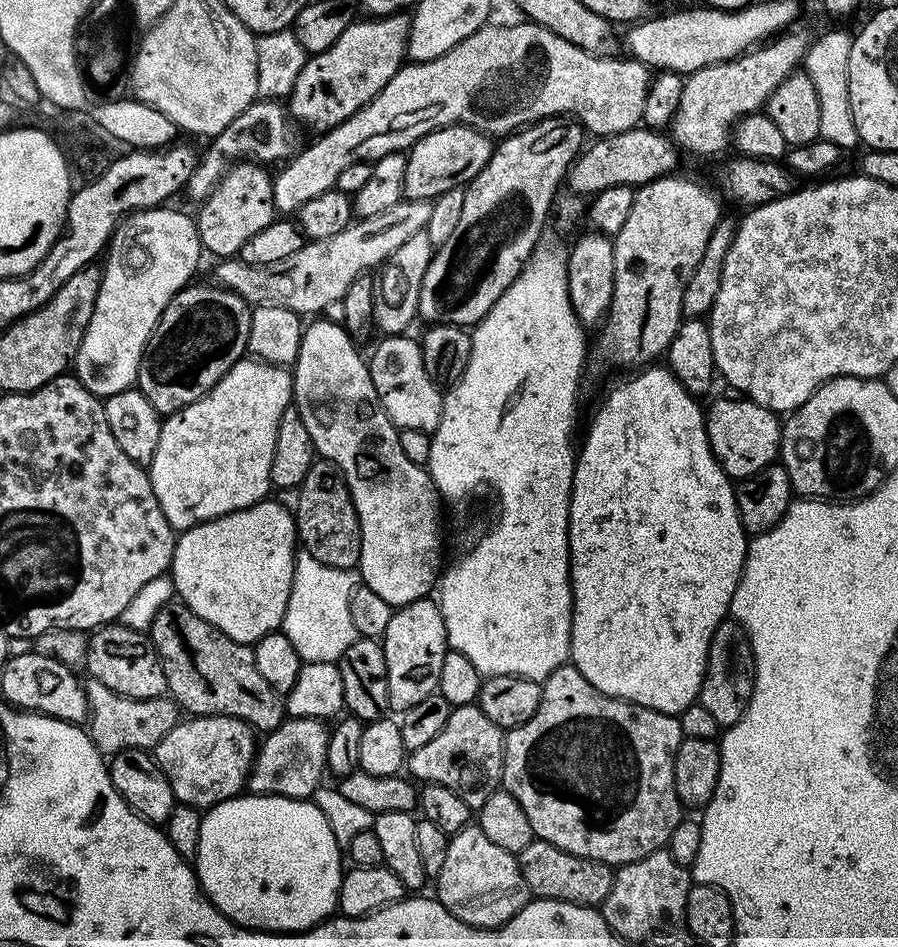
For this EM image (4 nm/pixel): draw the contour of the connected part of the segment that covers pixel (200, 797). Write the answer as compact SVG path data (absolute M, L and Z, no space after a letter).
M192 716L181 719L162 738L154 749L154 755L160 769L172 783L177 801L207 810L245 791L257 747L258 740L253 729L238 718Z

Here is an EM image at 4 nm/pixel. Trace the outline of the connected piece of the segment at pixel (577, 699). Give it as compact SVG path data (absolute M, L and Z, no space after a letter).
M565 662L543 680L542 702L538 702L534 718L530 718L530 722L522 722L522 726L511 729L505 735L502 788L503 791L514 794L514 798L518 798L518 806L522 806L535 839L545 840L550 842L550 846L558 846L558 850L566 850L570 854L578 854L582 858L590 858L603 864L619 866L638 862L650 854L661 851L667 845L670 834L674 834L674 826L678 826L682 818L682 805L674 786L674 758L684 738L680 721L673 713L650 710L646 706L631 704L629 700L619 700L602 694L602 690L586 682L586 678L575 666Z

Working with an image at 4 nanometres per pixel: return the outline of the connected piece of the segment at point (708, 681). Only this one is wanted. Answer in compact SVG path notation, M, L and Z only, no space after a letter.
M725 618L714 630L708 647L708 661L704 667L704 681L700 687L698 702L714 717L721 729L737 724L748 709L756 685L756 659L747 630L731 618Z

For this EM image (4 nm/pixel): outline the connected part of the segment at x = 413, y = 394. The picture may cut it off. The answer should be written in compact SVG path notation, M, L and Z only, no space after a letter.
M408 334L385 335L384 341L373 350L372 360L370 356L367 365L374 390L378 390L378 398L397 429L409 428L431 434L440 425L444 396L430 374L426 374L419 343L410 337Z

